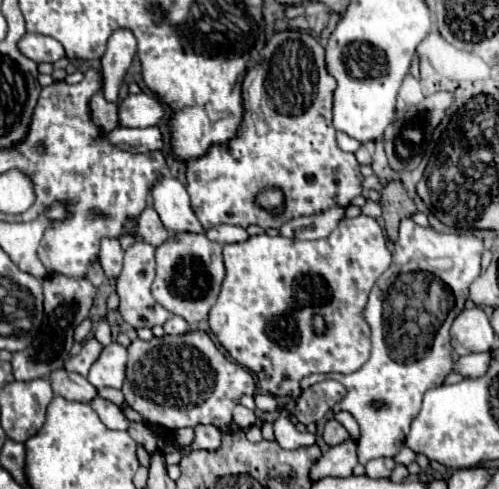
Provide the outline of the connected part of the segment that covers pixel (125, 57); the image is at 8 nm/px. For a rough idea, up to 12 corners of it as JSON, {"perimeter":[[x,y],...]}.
{"perimeter":[[116,30],[102,56],[104,98],[118,86],[136,54],[130,30]]}

